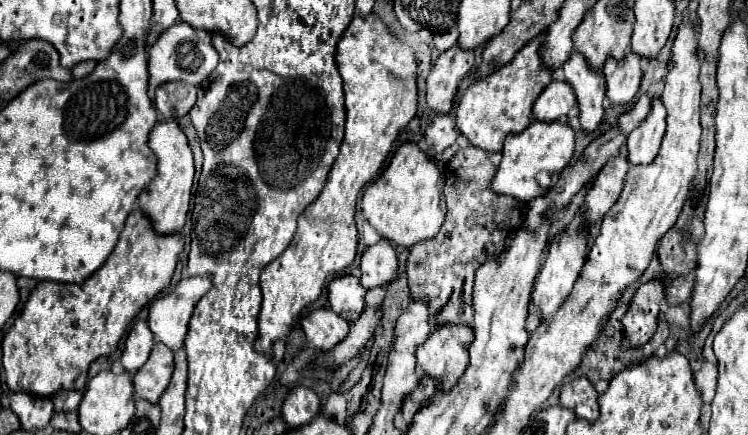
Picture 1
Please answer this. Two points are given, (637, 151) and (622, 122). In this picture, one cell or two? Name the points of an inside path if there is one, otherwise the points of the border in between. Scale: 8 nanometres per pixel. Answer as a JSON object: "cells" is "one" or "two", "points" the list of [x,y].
{"cells":"two","points":[[627,135],[630,135],[630,132],[635,130],[640,125],[640,122],[648,116],[653,98]]}

